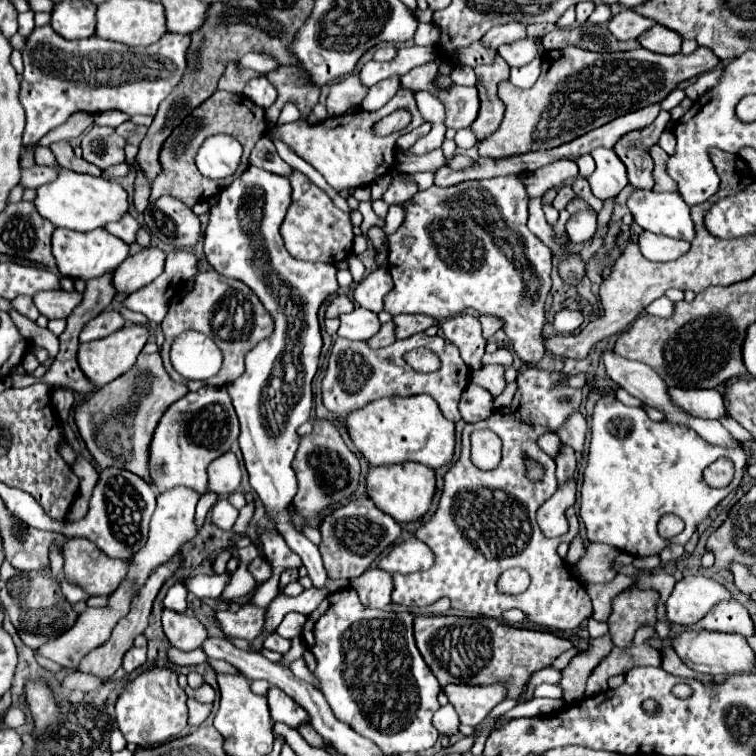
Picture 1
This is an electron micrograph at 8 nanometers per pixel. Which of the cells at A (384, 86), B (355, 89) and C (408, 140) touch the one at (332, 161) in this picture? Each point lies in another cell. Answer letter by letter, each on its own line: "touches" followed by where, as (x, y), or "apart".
A: touches (381, 106)
B: touches (337, 115)
C: touches (395, 143)

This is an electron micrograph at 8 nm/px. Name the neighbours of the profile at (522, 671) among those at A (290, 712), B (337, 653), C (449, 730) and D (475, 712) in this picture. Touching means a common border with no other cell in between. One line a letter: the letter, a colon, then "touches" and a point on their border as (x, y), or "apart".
A: apart
B: touches (422, 655)
C: apart
D: touches (480, 685)

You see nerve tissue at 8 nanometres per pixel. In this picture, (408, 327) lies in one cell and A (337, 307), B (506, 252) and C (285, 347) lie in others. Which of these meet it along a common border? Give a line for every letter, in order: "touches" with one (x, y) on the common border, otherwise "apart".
A: apart
B: touches (418, 313)
C: apart

